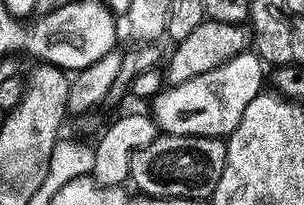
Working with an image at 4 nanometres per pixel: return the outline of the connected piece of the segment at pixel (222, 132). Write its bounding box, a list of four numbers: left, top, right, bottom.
[152,50,264,139]

